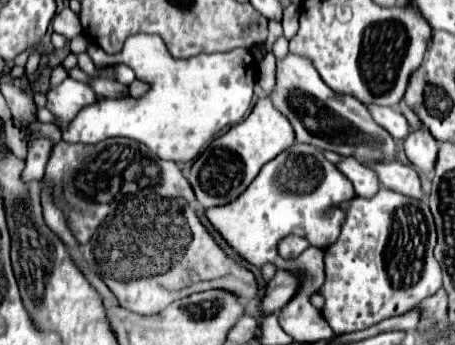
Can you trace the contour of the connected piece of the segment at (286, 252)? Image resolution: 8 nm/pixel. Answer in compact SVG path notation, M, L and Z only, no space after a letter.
M285 236L283 240L279 240L277 244L277 252L281 258L289 260L289 258L297 258L305 248L309 248L309 242L303 240L301 236Z

